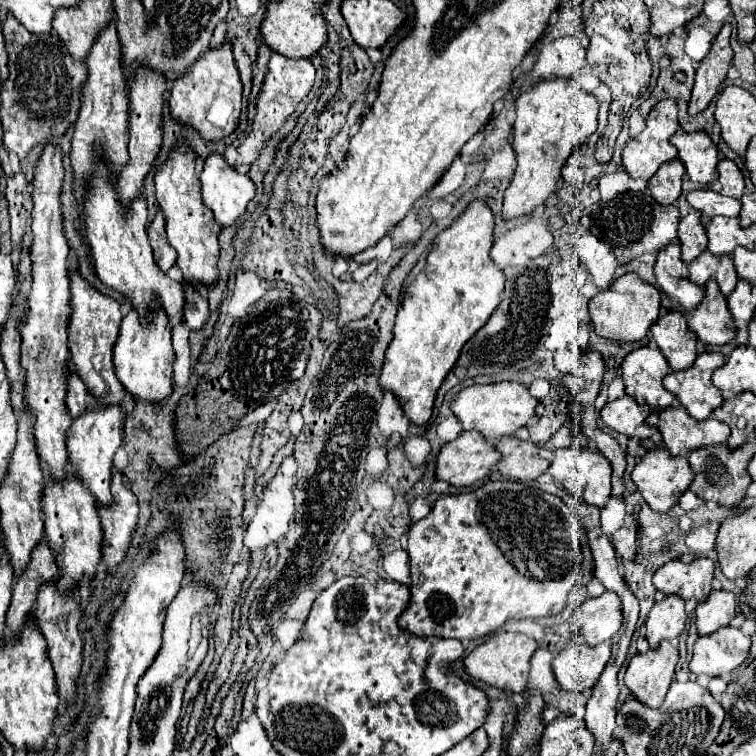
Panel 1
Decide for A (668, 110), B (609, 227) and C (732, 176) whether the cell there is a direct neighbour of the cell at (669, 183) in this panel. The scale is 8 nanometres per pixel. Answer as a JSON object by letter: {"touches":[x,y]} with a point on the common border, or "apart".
{"A":{"touches":[661,166]},"B":{"touches":[657,200]},"C":"apart"}

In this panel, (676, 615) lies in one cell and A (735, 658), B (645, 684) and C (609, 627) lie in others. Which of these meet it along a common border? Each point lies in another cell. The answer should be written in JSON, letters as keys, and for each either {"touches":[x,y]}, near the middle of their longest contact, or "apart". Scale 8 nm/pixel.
{"A":"apart","B":{"touches":[659,643]},"C":"apart"}

